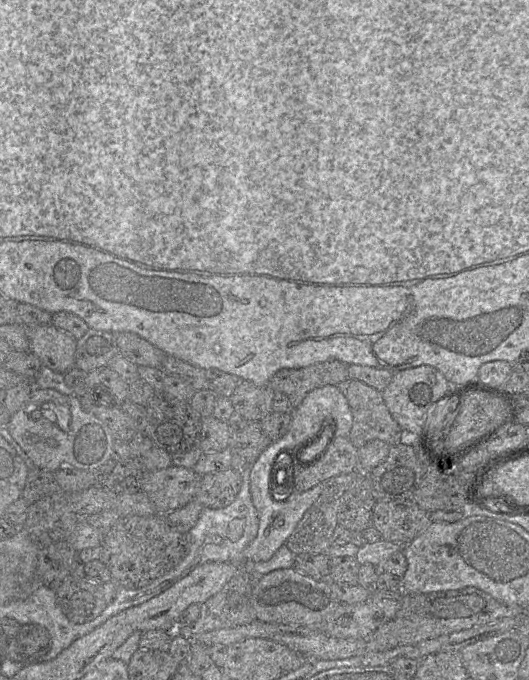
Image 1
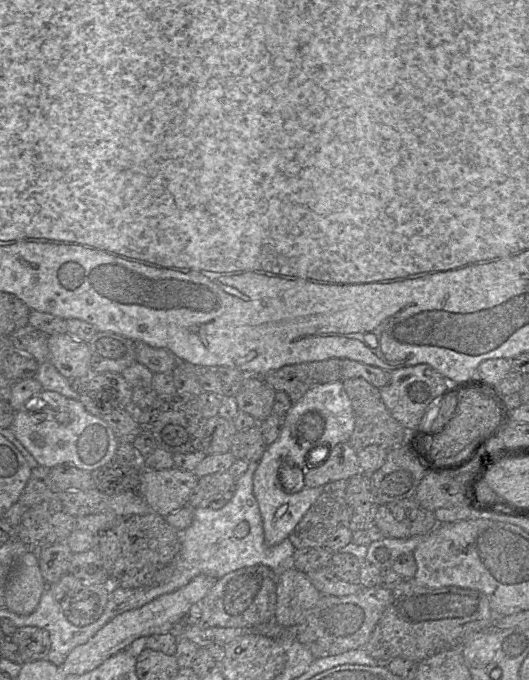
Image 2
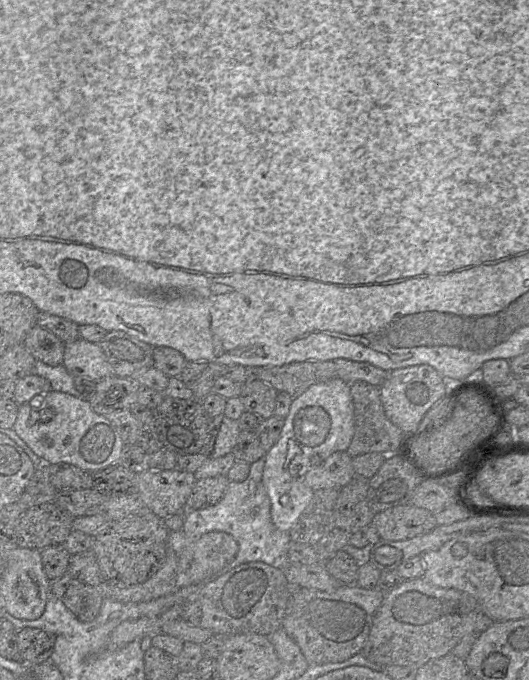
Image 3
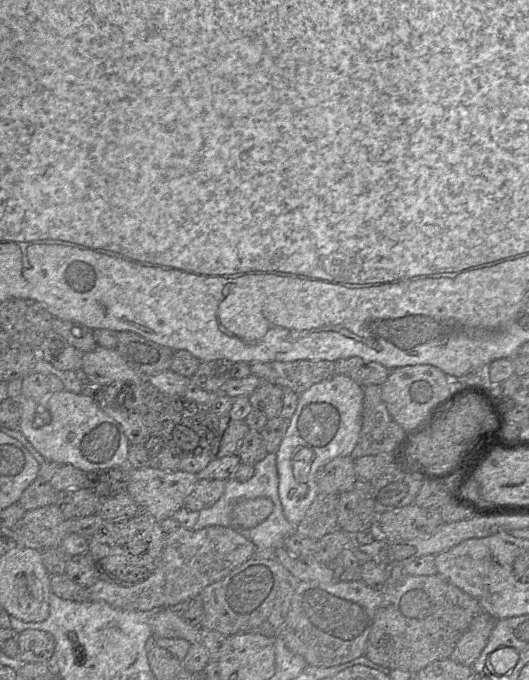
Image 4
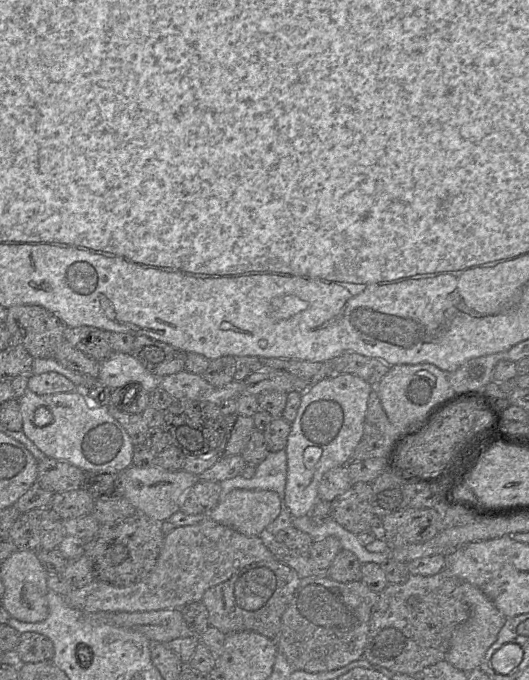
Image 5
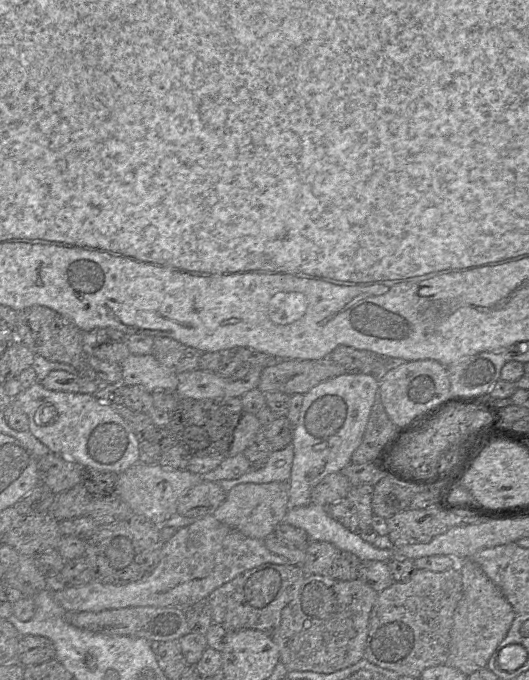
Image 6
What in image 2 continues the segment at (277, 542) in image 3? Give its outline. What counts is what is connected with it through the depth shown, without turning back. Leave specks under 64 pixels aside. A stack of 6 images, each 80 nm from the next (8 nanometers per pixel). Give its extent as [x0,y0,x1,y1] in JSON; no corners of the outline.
[162,462,295,594]

